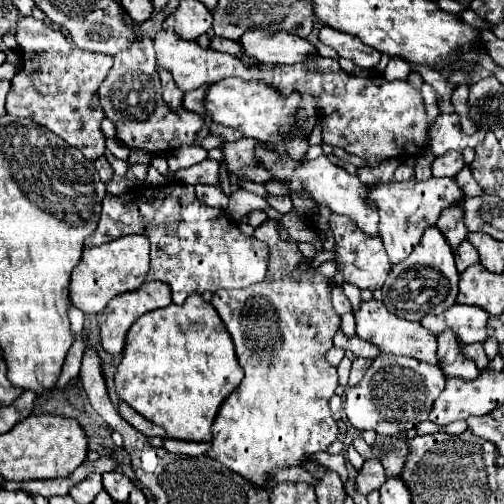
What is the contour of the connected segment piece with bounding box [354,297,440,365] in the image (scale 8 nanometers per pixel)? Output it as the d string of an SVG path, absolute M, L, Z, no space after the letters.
M374 297L370 301L360 301L360 307L354 311L354 319L356 319L356 335L364 341L378 345L384 353L406 355L430 365L440 365L440 359L436 355L436 335L426 327L422 327L422 323L418 321L406 321L392 315L382 301Z

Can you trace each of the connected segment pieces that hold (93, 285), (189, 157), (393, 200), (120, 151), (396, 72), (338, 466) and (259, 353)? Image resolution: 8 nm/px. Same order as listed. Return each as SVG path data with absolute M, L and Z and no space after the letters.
M124 235L100 247L88 247L84 249L80 263L72 271L70 301L86 315L100 313L108 305L108 301L114 299L116 295L138 289L146 281L148 265L150 265L150 243L146 235Z
M180 145L178 149L172 149L168 153L168 177L174 179L174 173L182 167L190 167L194 163L200 163L208 157L208 153L198 145Z
M428 179L428 181L390 181L390 183L374 183L374 185L366 185L368 187L368 195L366 195L366 203L370 207L376 207L378 215L380 215L380 237L384 241L386 253L390 255L390 263L398 263L402 259L406 259L406 255L412 253L412 249L420 243L422 233L426 227L436 225L438 215L454 205L456 201L460 201L464 197L462 189L456 185L454 179Z
M108 138L106 140L106 148L118 159L127 162L130 149L120 143L116 138Z
M392 57L388 67L384 69L384 77L386 79L406 79L410 75L410 65L406 65L400 57Z
M318 452L309 456L309 461L314 463L323 464L326 468L336 471L343 483L348 480L348 472L346 469L345 459L342 454L329 454L327 452Z
M276 219L264 221L254 229L254 237L270 247L270 267L266 279L254 287L238 291L216 291L212 305L222 317L226 329L236 345L236 355L244 367L244 379L238 389L222 403L214 425L208 457L220 461L224 467L238 471L254 485L266 487L266 479L272 471L300 465L308 453L326 451L336 441L338 425L328 407L330 397L338 387L338 373L326 363L324 353L332 347L332 339L340 329L340 315L332 309L328 278L310 268L312 260L305 260L296 241L280 237Z

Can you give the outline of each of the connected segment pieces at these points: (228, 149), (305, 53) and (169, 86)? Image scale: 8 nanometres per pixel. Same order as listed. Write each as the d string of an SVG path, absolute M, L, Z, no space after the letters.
M240 139L234 143L224 143L220 149L224 153L224 167L226 173L238 175L242 181L254 181L254 183L266 183L270 175L266 175L264 167L254 159L254 147L258 147L258 141L252 139Z
M246 31L240 37L242 51L250 57L256 57L260 63L304 63L314 57L318 57L318 49L310 45L306 39L286 33L286 31L276 31L276 33L266 33L266 31Z
M160 69L160 79L162 79L162 99L170 109L180 109L182 107L182 97L184 93L178 91L178 87L174 85L174 81L170 79L168 71Z

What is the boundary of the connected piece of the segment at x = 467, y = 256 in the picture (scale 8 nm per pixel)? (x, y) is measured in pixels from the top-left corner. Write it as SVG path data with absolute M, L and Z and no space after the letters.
M462 241L460 247L454 251L454 259L456 259L456 269L462 273L466 267L478 263L478 251L468 241Z

